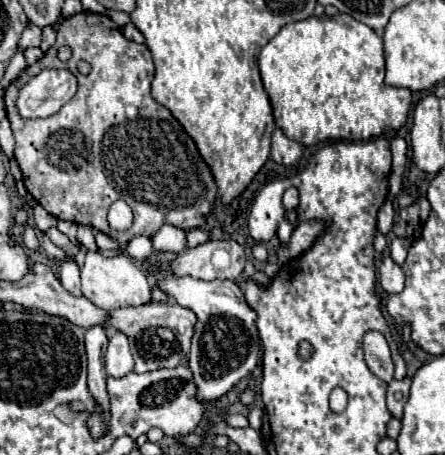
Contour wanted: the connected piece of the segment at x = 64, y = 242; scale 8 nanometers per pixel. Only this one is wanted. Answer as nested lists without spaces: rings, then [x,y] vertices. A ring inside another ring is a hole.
[[[51,227],[51,229],[47,231],[47,235],[49,235],[49,239],[51,239],[51,241],[53,241],[57,247],[61,247],[61,249],[63,249],[63,251],[65,251],[65,253],[71,257],[71,259],[73,259],[73,257],[79,253],[77,245],[75,245],[75,243],[73,243],[73,241],[71,241],[67,235],[63,235],[63,233],[61,233],[57,227]]]

